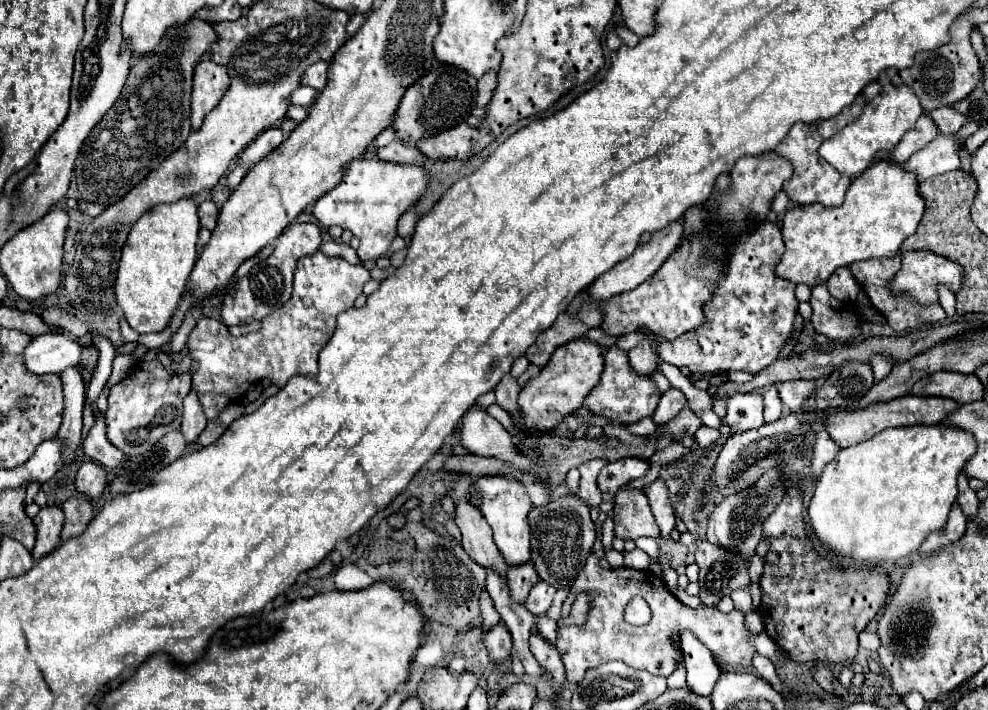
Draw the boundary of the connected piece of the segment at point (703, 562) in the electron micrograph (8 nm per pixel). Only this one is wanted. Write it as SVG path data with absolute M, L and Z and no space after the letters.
M700 540L696 548L696 564L700 566L700 600L704 606L714 606L732 590L750 586L750 560L738 556L730 548Z

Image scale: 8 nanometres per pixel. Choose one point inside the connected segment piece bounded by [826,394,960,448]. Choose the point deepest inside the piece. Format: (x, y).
(848, 427)

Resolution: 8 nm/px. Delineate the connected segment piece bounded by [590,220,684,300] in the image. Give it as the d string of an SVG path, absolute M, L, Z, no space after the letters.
M676 220L676 222L670 222L666 228L658 230L652 234L650 242L646 244L638 244L638 248L634 250L634 254L626 260L622 260L620 264L616 264L610 272L602 274L592 286L590 286L590 292L594 292L594 300L602 300L602 298L610 298L612 294L618 294L618 292L626 292L630 288L636 288L638 284L642 284L642 280L646 280L646 276L652 276L660 266L662 262L666 260L666 256L670 256L670 252L680 244L682 240L682 234L684 234L684 222L682 220Z

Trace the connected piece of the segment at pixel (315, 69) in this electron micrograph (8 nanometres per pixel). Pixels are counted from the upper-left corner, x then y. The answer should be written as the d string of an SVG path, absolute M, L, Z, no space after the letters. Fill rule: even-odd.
M316 62L316 64L312 64L312 66L304 72L302 84L312 86L312 88L316 88L316 90L324 90L324 86L328 84L328 62Z

